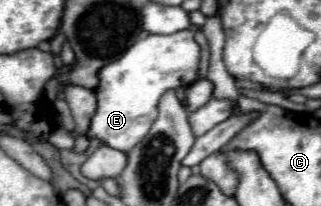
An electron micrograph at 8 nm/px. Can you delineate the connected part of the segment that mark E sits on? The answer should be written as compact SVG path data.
M190 29L178 31L174 35L148 35L144 39L135 41L130 49L124 51L122 57L118 57L114 63L108 63L106 67L102 67L102 71L98 71L98 87L94 89L98 107L96 107L96 113L92 115L90 125L84 135L88 139L98 139L100 145L106 143L106 147L114 147L122 153L130 153L130 147L134 147L134 143L138 143L138 139L142 139L142 135L146 135L146 131L150 131L154 119L158 117L160 95L168 89L176 89L180 85L184 85L184 87L192 85L196 81L198 61L200 61L200 47L194 41L194 33Z

